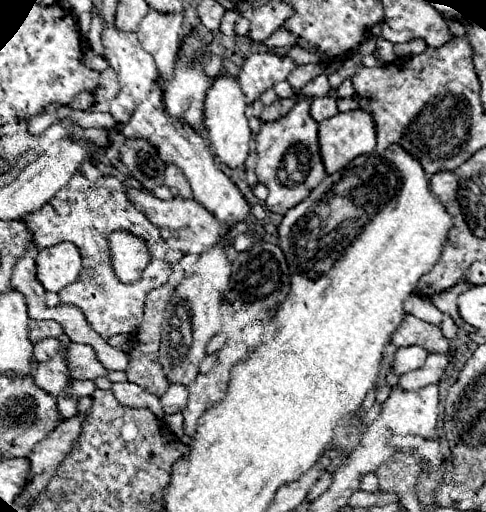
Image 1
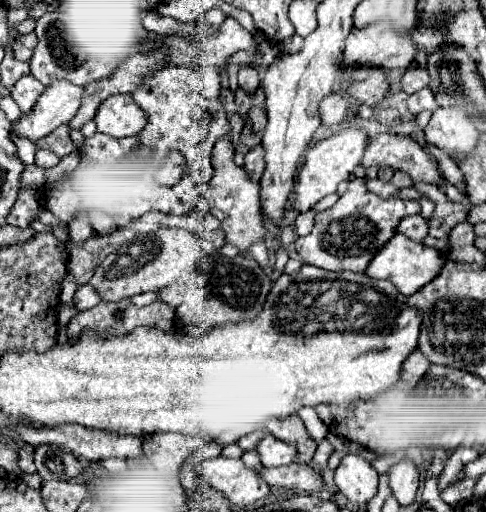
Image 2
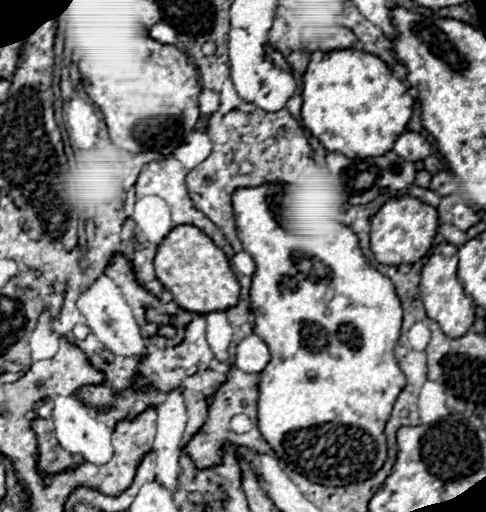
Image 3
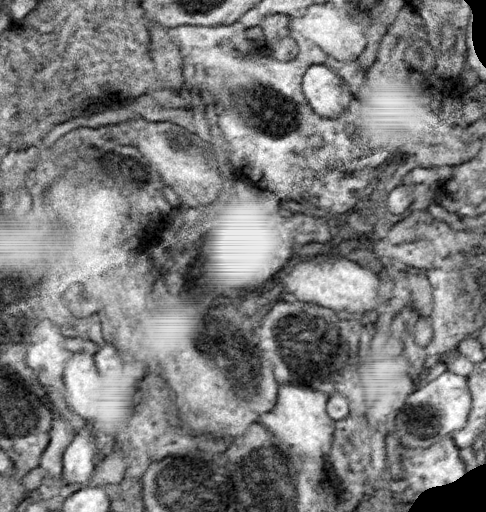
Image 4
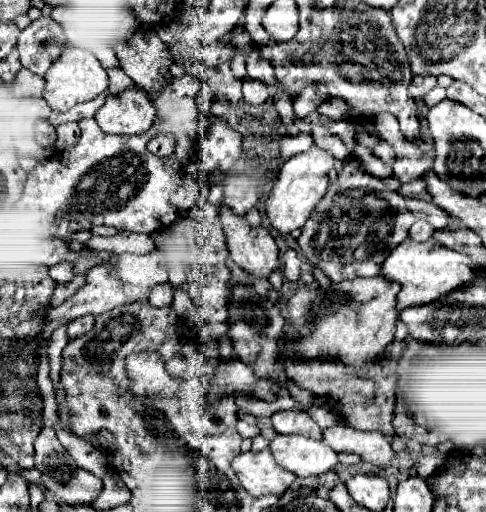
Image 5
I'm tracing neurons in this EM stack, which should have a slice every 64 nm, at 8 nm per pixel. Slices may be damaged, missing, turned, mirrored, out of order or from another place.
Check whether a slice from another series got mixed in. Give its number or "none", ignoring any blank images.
3

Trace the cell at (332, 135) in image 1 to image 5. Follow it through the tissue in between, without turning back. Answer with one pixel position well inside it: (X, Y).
(427, 270)

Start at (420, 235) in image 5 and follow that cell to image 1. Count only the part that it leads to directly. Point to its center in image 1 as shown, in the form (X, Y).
(323, 107)

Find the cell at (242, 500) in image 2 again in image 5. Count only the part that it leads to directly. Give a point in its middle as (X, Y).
(259, 472)

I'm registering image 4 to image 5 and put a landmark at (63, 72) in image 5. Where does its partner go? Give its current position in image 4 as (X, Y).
(340, 18)

